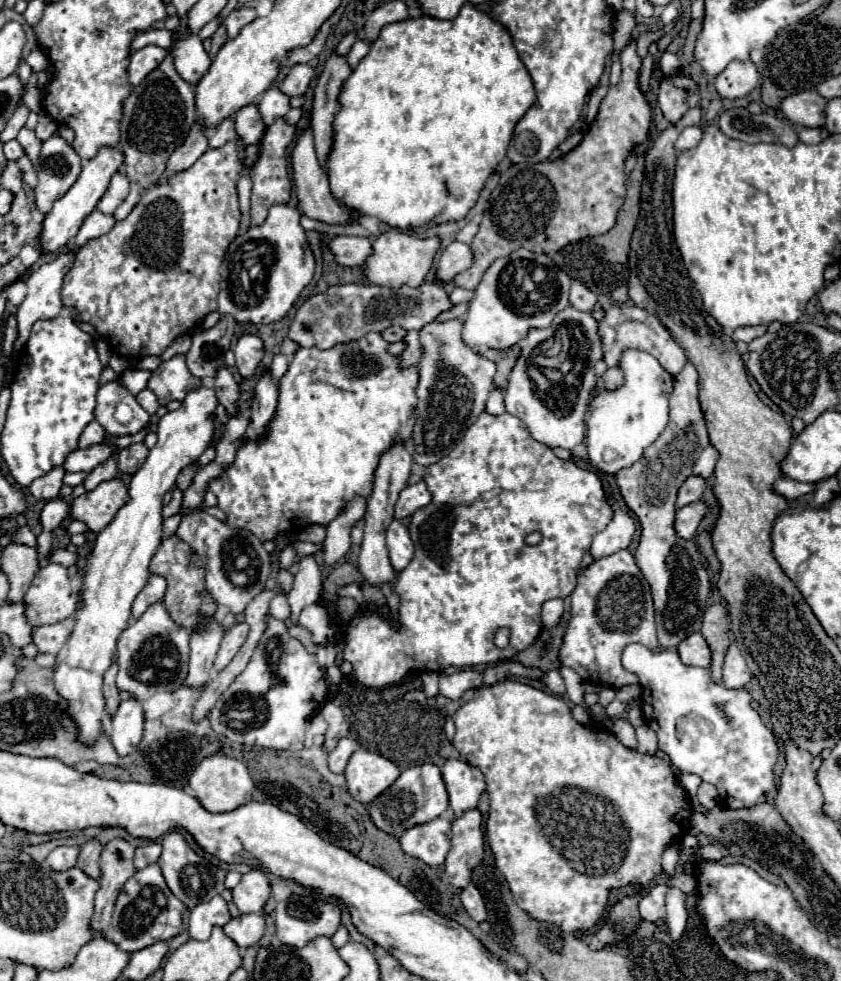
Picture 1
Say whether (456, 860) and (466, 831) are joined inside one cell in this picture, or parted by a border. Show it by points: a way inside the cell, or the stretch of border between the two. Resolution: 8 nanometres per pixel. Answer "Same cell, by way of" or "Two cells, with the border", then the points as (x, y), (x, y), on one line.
Same cell, by way of (464, 846)

